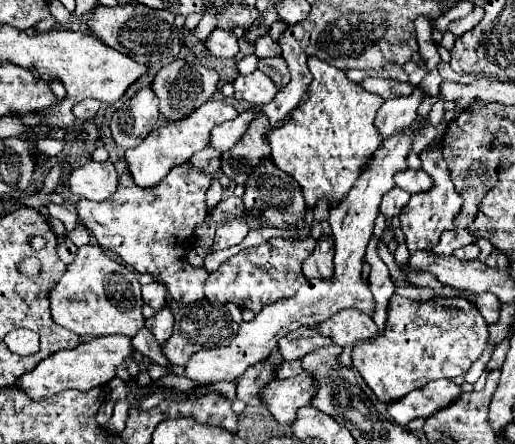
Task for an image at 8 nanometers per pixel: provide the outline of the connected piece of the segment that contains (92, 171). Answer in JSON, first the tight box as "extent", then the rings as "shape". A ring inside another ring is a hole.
{"extent":[69,162,117,200],"shape":[[[87,162],[85,166],[79,166],[69,176],[69,188],[73,194],[89,200],[107,200],[117,190],[117,170],[113,162]]]}

